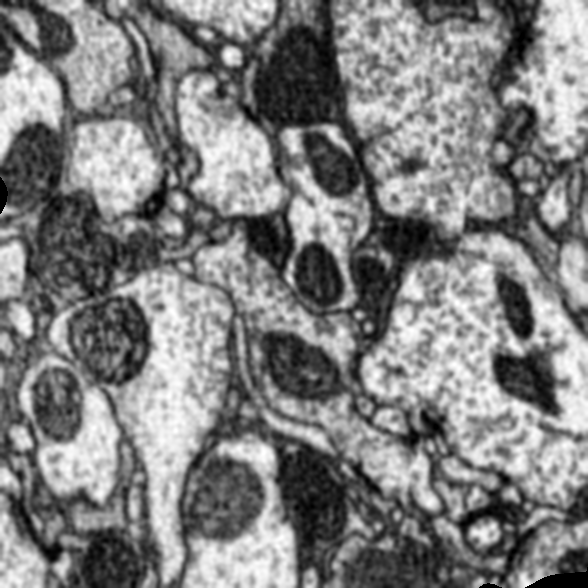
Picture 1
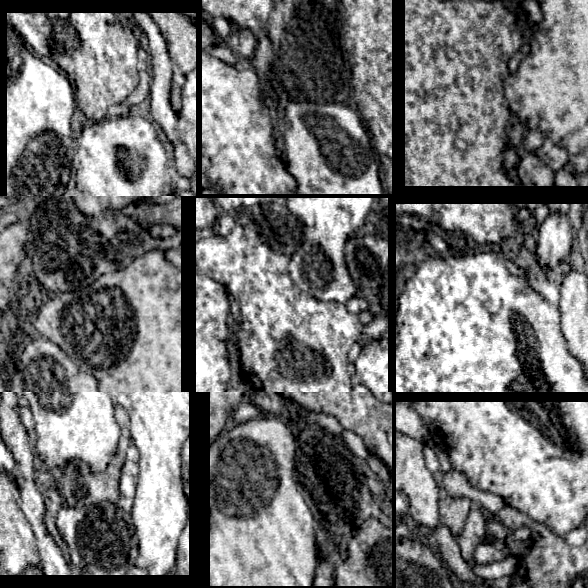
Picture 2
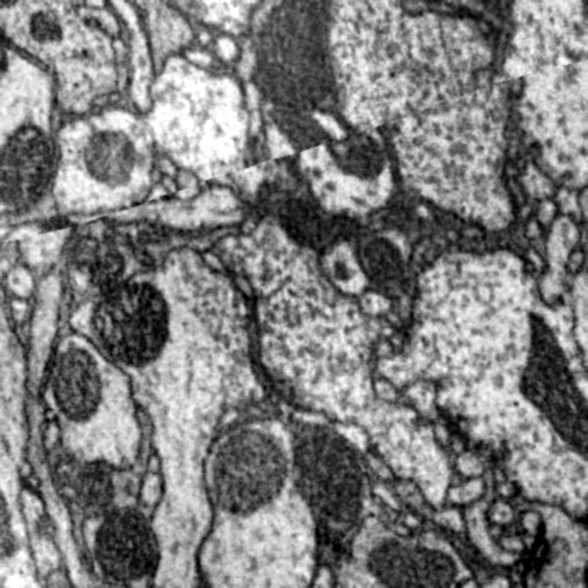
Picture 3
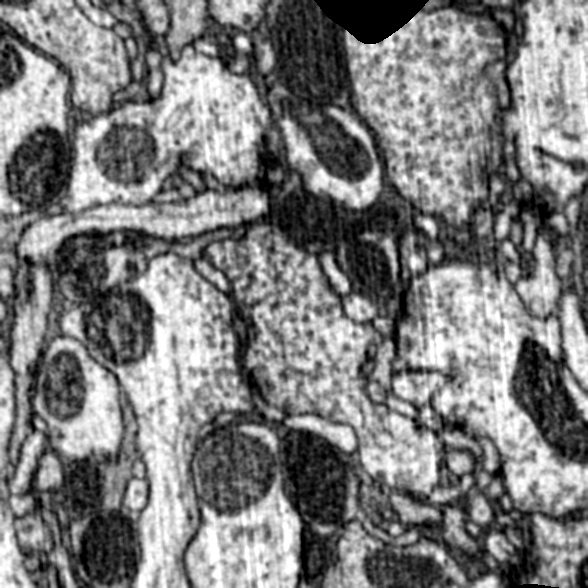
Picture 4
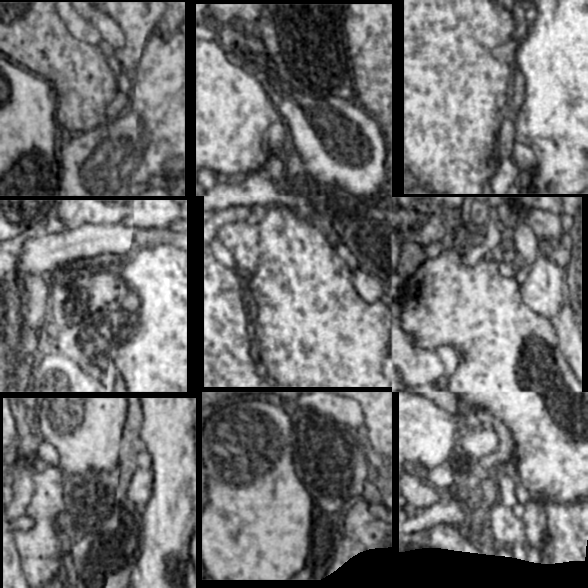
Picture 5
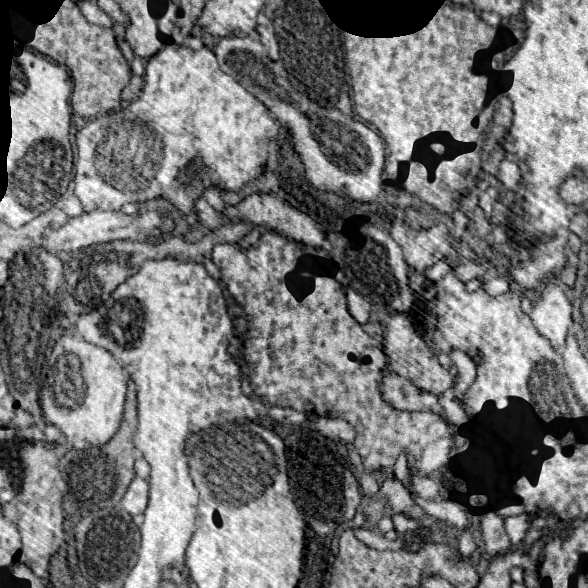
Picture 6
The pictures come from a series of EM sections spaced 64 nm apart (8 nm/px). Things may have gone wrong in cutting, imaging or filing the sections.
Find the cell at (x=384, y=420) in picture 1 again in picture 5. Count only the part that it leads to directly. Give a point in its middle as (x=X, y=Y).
(x=420, y=367)

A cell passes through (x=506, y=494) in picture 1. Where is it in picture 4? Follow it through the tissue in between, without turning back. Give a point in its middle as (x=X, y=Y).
(x=570, y=575)

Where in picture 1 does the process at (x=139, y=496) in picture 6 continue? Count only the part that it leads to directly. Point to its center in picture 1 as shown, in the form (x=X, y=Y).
(x=135, y=501)

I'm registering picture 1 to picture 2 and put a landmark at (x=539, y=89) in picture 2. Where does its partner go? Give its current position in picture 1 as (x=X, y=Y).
(x=528, y=87)

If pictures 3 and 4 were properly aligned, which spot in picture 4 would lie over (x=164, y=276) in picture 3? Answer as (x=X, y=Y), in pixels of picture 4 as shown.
(x=149, y=280)

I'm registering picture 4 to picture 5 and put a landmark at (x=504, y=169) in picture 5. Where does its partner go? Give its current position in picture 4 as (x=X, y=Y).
(x=491, y=186)

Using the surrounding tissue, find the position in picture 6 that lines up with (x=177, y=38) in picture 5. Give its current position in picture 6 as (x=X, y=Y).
(x=187, y=51)

